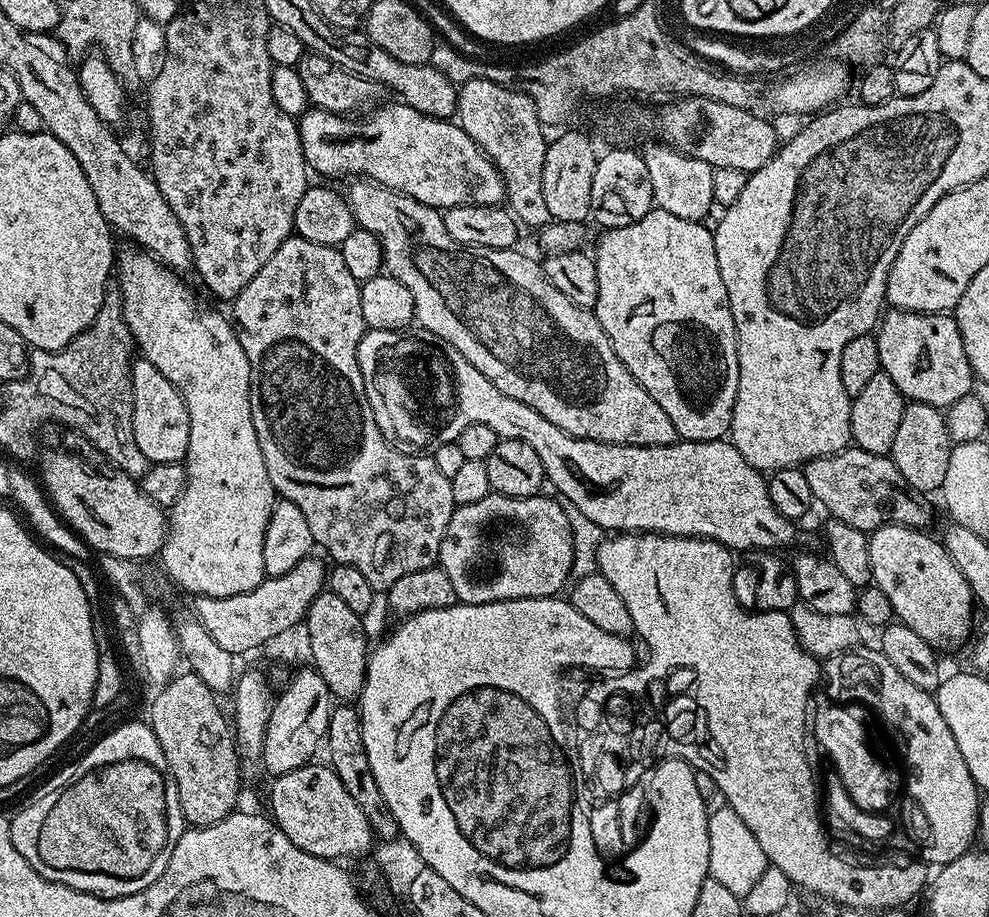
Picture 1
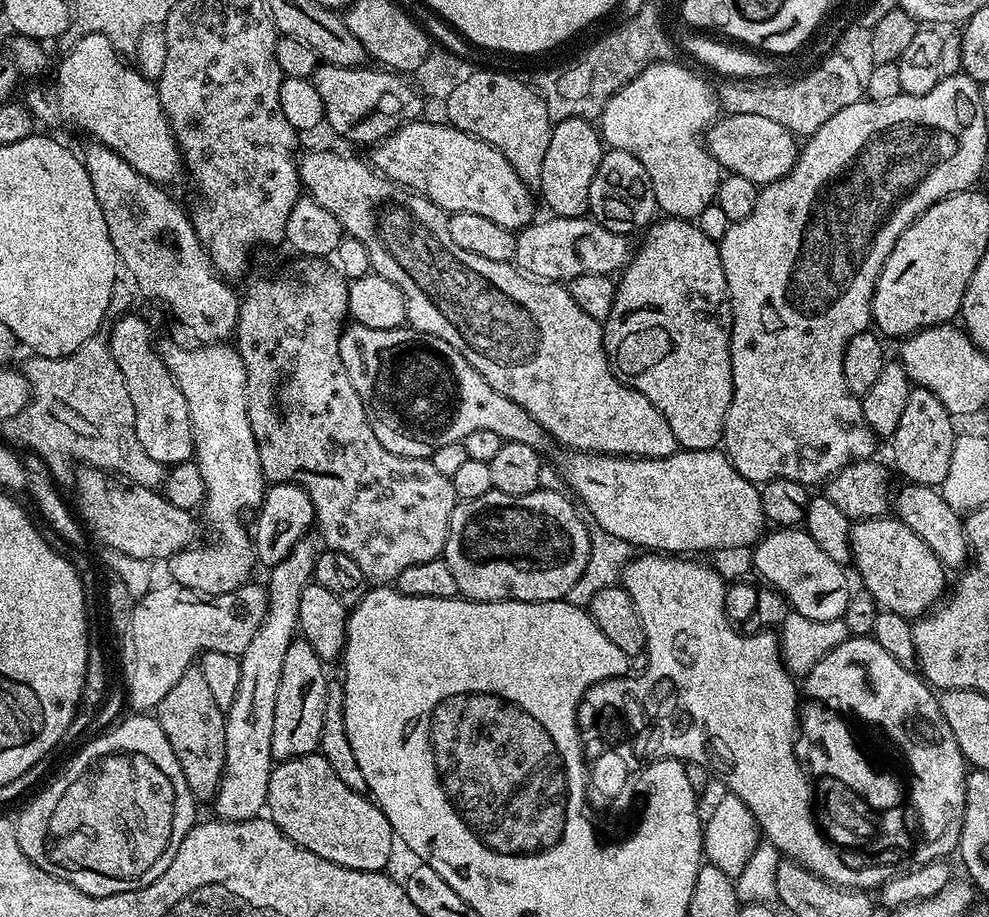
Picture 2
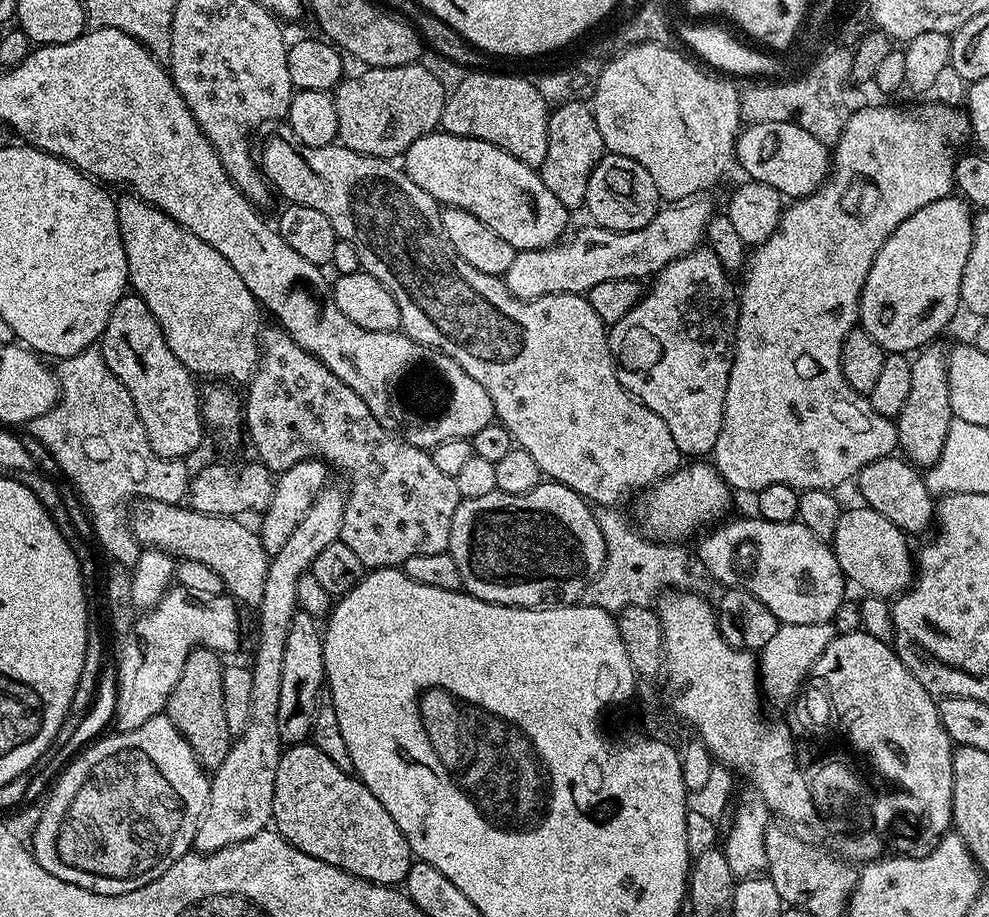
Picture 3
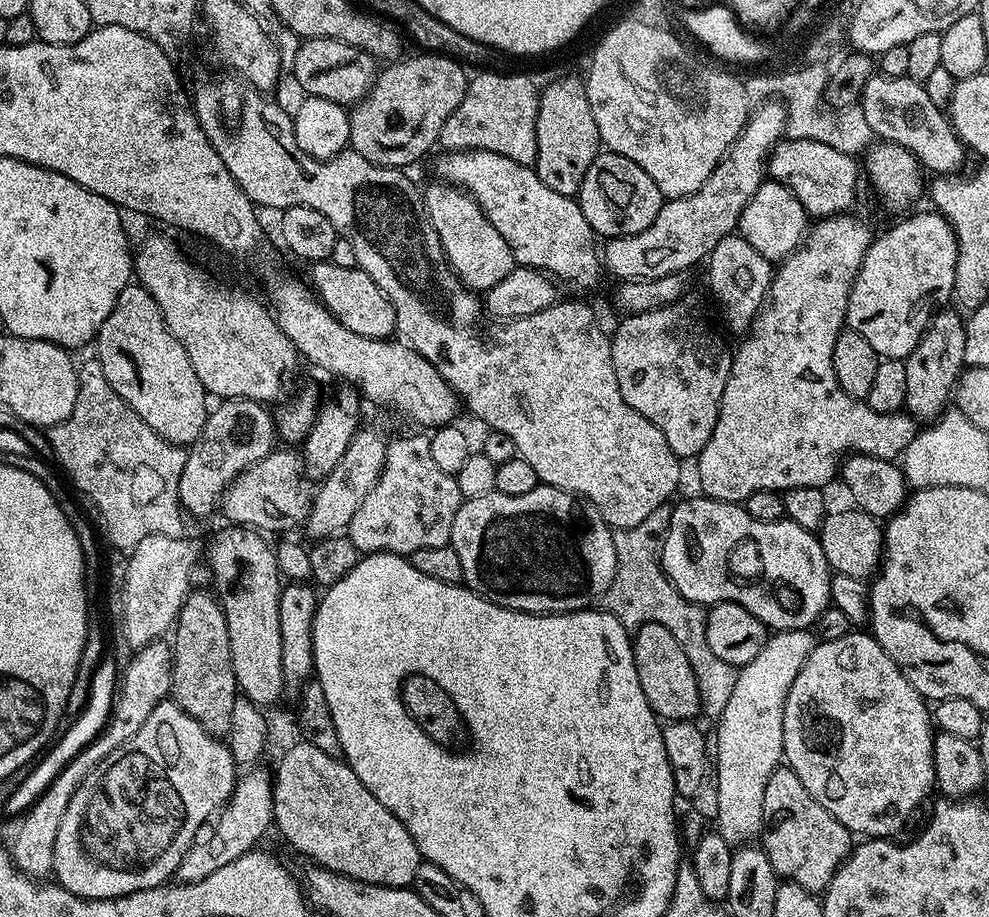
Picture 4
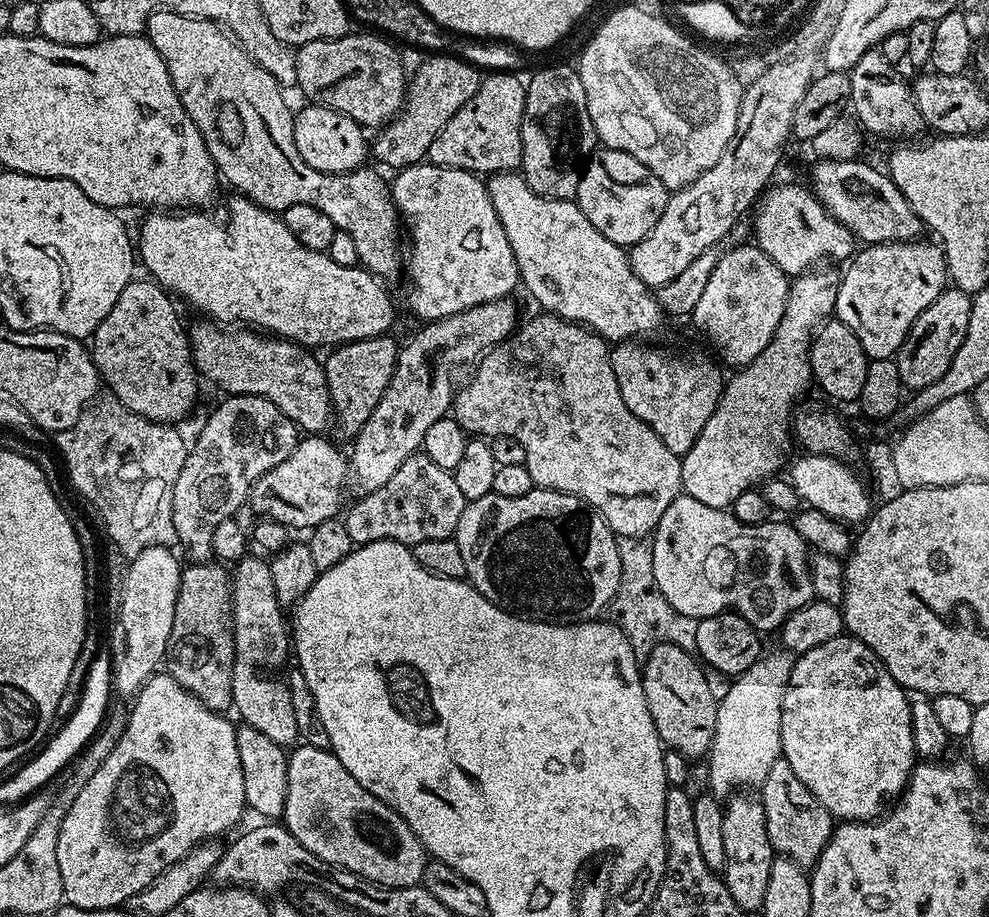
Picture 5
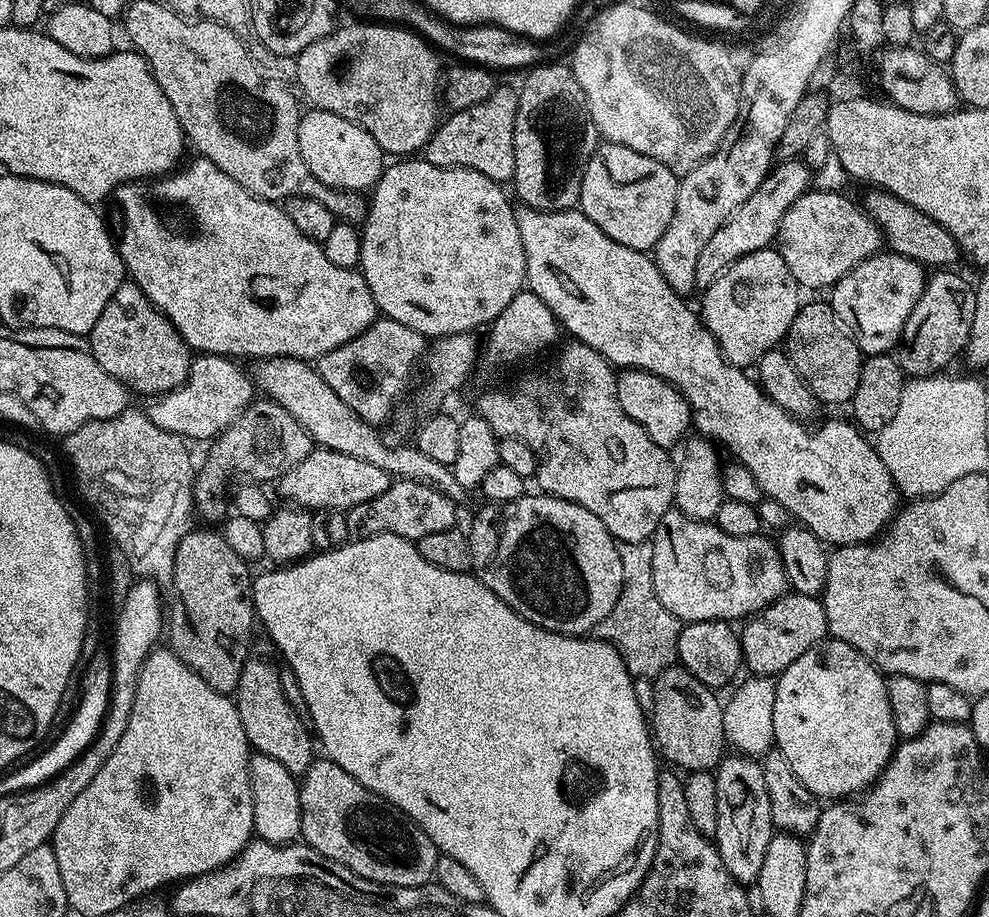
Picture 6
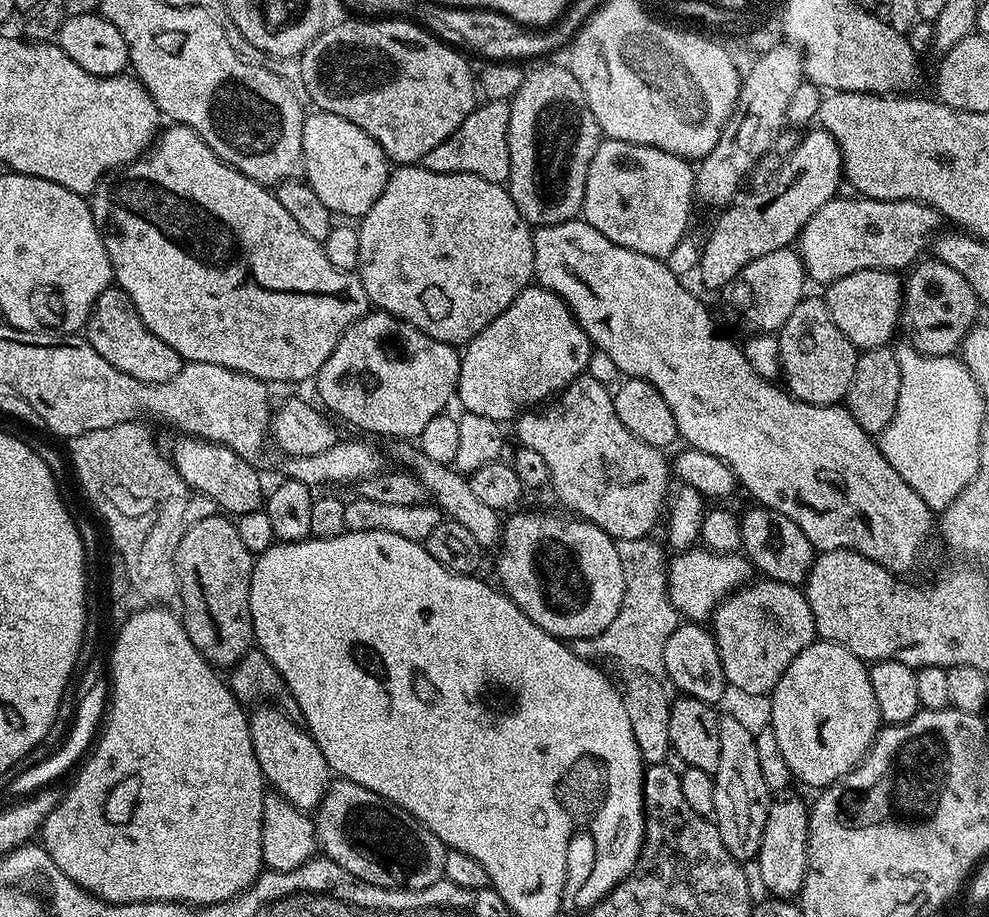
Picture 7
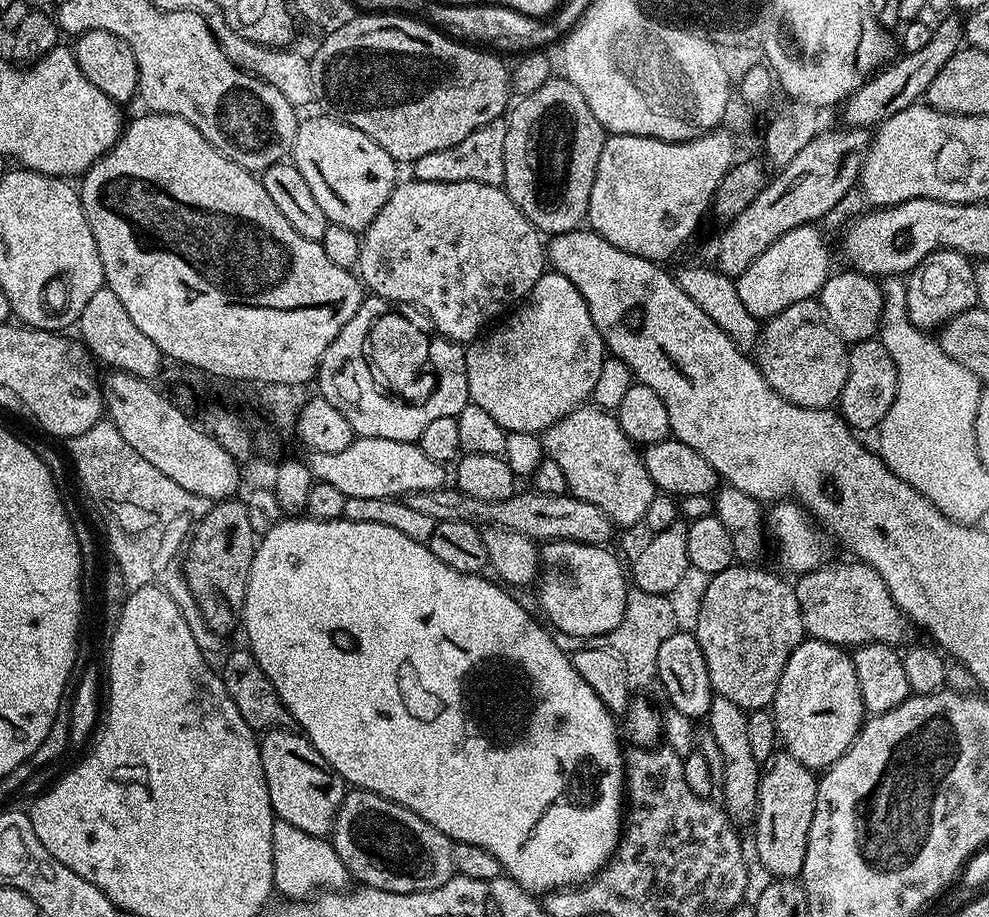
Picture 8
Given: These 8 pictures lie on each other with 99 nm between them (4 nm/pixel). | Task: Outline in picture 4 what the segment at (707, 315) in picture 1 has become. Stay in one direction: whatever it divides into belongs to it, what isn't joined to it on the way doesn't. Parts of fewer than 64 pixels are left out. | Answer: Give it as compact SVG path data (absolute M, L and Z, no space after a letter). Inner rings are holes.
M685 298L637 316L625 315L610 336L622 398L666 434L670 450L681 458L699 456L710 442L733 357L711 322L690 301Z

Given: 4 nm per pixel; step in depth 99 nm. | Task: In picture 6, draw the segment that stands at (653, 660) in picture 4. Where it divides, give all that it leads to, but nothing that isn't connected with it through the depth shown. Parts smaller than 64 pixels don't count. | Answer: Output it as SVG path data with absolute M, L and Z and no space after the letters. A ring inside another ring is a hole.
M679 666L667 668L656 677L651 688L650 731L659 755L663 759L665 756L673 769L684 774L719 768L726 755L724 704L716 697L719 695Z

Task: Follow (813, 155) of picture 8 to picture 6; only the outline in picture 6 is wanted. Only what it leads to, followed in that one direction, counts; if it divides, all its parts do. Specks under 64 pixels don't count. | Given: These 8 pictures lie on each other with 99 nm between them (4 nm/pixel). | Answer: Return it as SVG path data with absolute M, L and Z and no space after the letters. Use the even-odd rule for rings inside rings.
M800 158L780 160L758 186L758 190L754 190L754 194L750 194L750 198L746 198L746 202L742 202L742 206L738 206L738 210L734 210L734 214L730 214L722 226L718 226L714 238L710 238L702 254L698 254L698 270L694 270L697 289L708 288L744 255L769 247L775 241L786 210L790 210L790 206L794 206L794 202L798 202L798 198L802 198L802 194L809 191L813 183L813 173L810 168L808 172L804 162Z

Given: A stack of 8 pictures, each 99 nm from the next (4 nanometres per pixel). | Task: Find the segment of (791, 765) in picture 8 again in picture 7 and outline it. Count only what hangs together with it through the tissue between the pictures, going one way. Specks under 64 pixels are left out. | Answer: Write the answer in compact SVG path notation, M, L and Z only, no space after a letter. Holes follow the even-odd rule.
M788 796L785 800L773 799L768 805L768 817L766 818L766 830L762 838L760 855L756 857L758 866L761 867L763 881L766 884L768 894L776 898L799 897L800 887L804 885L804 875L808 869L808 814L810 808L803 804L796 796Z

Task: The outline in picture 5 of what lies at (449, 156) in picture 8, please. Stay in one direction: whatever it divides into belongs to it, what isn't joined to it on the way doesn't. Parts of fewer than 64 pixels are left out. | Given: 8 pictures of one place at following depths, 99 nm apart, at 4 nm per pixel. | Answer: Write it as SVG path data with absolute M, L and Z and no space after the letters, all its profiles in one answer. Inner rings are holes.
M493 72L481 79L474 98L438 130L438 138L430 142L427 163L457 168L477 174L495 174L497 172L515 172L522 162L522 114L526 106L526 84L512 72Z

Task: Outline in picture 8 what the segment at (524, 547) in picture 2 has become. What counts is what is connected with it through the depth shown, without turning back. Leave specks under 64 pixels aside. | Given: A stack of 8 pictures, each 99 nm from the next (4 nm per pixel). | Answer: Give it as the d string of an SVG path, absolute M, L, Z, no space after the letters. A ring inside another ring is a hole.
M549 540L540 548L540 608L544 611L543 619L555 631L575 636L607 636L614 626L618 626L618 622L622 622L630 584L626 579L625 565L623 568L619 558L608 550L598 544L583 544L573 540Z

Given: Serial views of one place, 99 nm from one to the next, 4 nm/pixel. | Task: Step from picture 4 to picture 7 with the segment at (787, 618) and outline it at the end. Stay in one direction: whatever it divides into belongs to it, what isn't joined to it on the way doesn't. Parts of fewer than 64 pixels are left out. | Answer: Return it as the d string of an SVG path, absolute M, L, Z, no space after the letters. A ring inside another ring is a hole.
M703 546L677 551L667 561L670 602L681 617L692 622L704 622L728 595L749 583L754 569L743 555L734 552L712 552Z

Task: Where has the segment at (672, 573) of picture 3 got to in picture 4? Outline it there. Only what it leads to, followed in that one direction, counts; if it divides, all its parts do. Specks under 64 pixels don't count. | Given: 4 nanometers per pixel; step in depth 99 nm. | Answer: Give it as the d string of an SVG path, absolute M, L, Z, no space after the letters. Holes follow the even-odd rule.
M671 503L658 506L658 510L651 512L643 522L638 522L638 526L621 528L615 533L616 573L614 582L602 597L602 604L629 630L658 622L658 626L666 626L666 630L670 630L670 634L678 638L678 642L686 650L686 658L690 658L690 666L700 687L703 715L708 715L712 722L716 722L719 721L722 710L726 710L730 694L734 694L738 669L710 654L710 646L706 646L707 611L701 605L682 598L660 564L660 548L664 544L672 509Z

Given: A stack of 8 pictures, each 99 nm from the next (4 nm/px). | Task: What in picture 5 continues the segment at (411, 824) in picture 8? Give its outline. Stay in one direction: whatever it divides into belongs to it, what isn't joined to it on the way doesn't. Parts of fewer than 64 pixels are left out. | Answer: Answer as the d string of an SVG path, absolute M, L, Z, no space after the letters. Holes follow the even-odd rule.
M306 743L293 747L288 752L286 770L286 806L282 823L310 854L322 858L335 868L345 868L355 876L361 876L372 884L381 884L384 888L415 888L423 881L424 867L430 859L422 842L410 830L410 826L390 806L386 806L338 758L327 748L315 748Z

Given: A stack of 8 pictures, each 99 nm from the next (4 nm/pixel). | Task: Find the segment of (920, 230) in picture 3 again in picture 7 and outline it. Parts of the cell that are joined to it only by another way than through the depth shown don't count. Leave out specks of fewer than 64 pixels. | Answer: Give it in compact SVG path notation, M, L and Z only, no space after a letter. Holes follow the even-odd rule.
M887 268L858 270L827 285L830 318L834 318L834 326L838 326L838 330L850 338L857 350L885 347L889 343L888 339L896 332L896 324L898 328L901 323L904 286L901 277L896 276L899 275Z

